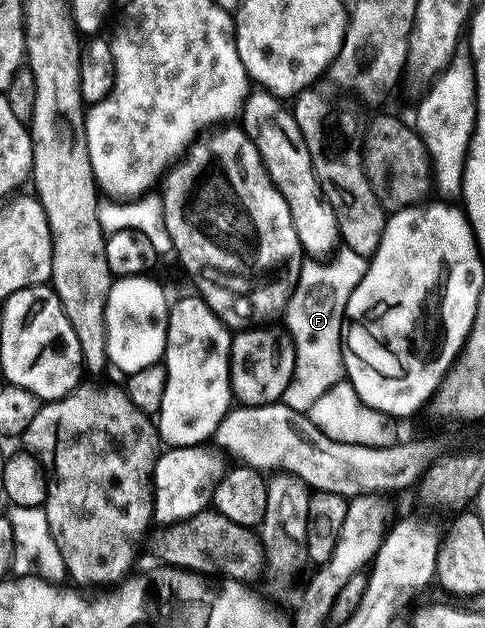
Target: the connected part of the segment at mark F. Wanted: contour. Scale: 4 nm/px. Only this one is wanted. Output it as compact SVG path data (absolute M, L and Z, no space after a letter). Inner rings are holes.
M344 247L336 252L334 259L335 263L317 259L302 262L300 275L294 285L294 294L299 295L299 303L296 302L285 313L285 327L296 347L296 363L281 401L294 413L307 413L316 400L344 376L343 327L347 325L347 303L366 274L368 260Z

